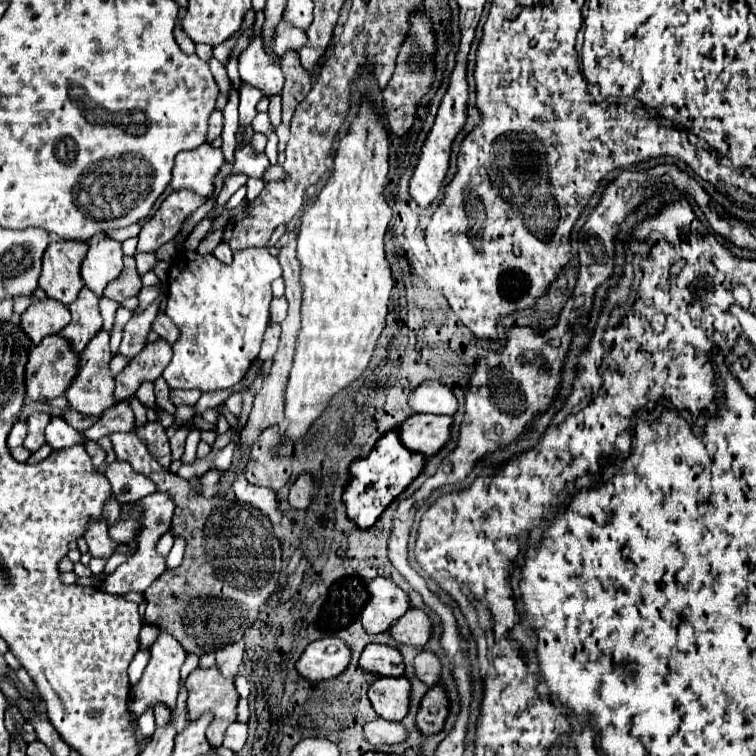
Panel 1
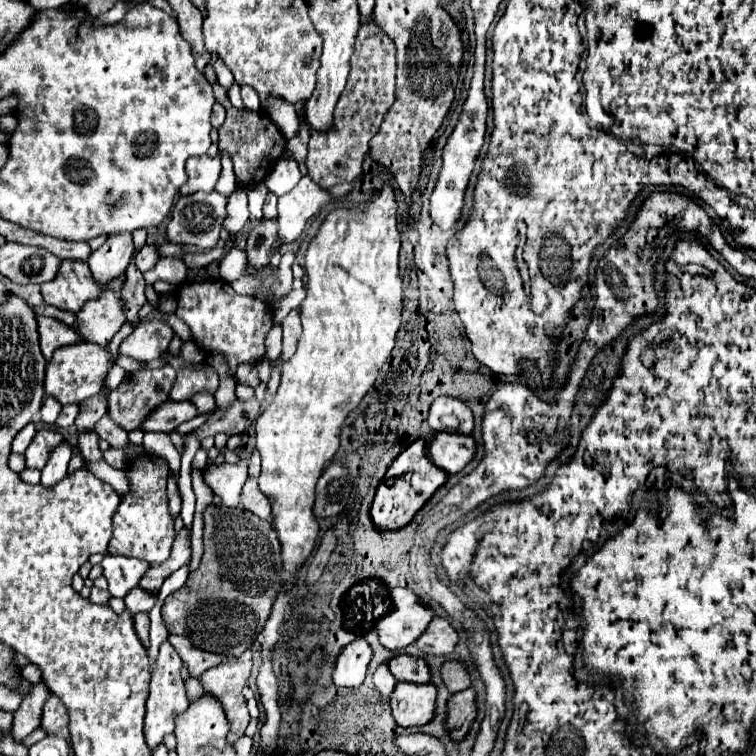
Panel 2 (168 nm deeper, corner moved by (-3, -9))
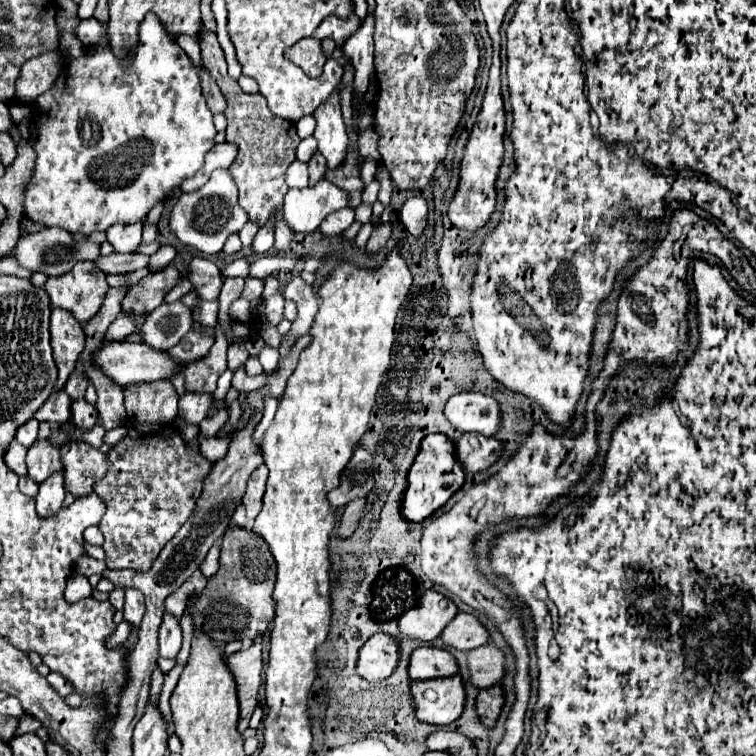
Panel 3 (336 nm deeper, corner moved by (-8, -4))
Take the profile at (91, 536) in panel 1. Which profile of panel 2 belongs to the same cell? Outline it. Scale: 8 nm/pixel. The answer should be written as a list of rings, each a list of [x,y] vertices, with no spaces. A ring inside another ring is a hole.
[[[105,555],[101,561],[103,575],[109,583],[109,593],[113,597],[125,599],[127,591],[131,591],[143,573],[147,571],[147,563],[141,559],[129,559],[129,557],[115,557],[115,555]]]

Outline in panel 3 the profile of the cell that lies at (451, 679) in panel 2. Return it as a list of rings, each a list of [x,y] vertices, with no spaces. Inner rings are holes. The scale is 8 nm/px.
[[[492,642],[468,650],[466,656],[468,656],[470,680],[472,676],[476,676],[476,688],[494,686],[500,682],[504,674],[504,656]]]

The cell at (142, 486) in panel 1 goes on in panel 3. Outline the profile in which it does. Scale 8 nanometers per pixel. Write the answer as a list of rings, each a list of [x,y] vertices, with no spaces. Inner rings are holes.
[[[72,440],[62,446],[62,464],[66,472],[66,490],[76,496],[92,492],[92,486],[106,476],[108,458],[84,440]]]

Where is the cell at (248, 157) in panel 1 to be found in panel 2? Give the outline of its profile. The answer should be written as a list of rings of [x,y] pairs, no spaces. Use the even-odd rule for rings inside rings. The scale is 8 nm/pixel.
[[[269,192],[263,206],[263,219],[275,219],[277,214],[277,197]]]

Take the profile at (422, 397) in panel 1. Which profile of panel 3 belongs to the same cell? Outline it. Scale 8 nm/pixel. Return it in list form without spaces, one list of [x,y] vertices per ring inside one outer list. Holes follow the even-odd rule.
[[[462,392],[450,396],[444,406],[444,416],[460,432],[492,436],[498,430],[500,406],[494,398],[480,392]]]

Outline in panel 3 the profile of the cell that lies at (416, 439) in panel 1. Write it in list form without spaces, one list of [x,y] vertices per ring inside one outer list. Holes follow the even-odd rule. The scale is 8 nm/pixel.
[[[466,432],[456,444],[458,462],[464,466],[466,472],[480,472],[486,470],[502,452],[502,442],[496,438],[488,438],[476,432]]]

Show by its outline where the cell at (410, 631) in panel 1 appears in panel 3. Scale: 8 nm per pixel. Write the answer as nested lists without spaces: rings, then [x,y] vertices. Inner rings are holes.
[[[458,612],[456,618],[444,628],[440,638],[442,638],[442,642],[446,646],[452,646],[452,648],[468,652],[468,650],[472,650],[476,646],[486,644],[488,642],[488,632],[476,620],[474,614]]]

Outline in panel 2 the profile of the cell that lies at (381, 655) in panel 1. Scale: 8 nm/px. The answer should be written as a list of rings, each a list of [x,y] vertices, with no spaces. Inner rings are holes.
[[[397,655],[389,661],[389,669],[395,675],[397,681],[407,681],[407,683],[429,683],[431,673],[429,665],[423,657],[413,657],[413,655]]]

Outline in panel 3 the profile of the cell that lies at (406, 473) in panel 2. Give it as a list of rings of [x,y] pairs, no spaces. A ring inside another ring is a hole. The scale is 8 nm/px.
[[[428,434],[422,444],[420,452],[414,458],[414,464],[408,470],[408,486],[402,494],[400,516],[408,522],[420,522],[430,516],[434,510],[444,506],[448,498],[464,484],[464,470],[456,462],[456,454],[452,454],[454,442],[444,434]]]

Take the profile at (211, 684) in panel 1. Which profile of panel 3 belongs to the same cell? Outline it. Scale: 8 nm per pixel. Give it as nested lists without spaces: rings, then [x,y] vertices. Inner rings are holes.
[[[252,644],[246,650],[238,650],[236,654],[226,658],[226,666],[232,672],[238,688],[238,704],[240,704],[240,722],[238,730],[244,732],[248,728],[250,716],[258,704],[258,686],[262,680],[262,644]]]

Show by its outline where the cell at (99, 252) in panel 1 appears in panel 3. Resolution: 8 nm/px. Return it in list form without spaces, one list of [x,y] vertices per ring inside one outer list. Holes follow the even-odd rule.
[[[142,222],[110,226],[106,230],[106,240],[112,244],[114,252],[132,254],[142,242]]]

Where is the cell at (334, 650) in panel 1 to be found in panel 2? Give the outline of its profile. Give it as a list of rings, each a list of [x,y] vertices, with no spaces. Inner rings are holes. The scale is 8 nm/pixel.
[[[359,637],[353,643],[349,643],[339,659],[335,661],[335,671],[333,671],[333,683],[337,687],[359,687],[365,681],[367,667],[373,659],[373,649],[371,645]]]

